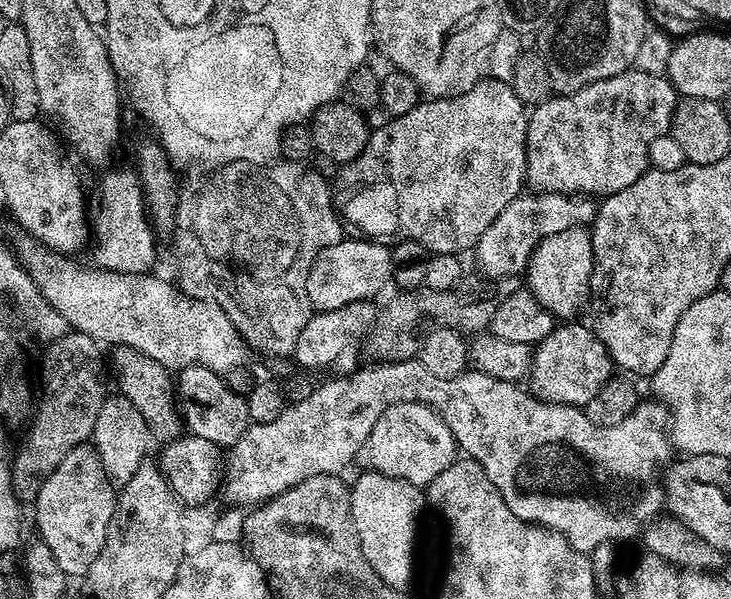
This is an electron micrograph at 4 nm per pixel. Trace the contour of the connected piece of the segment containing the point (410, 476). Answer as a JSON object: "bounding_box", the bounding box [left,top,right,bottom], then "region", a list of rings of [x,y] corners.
{"bounding_box":[358,402,458,486],"region":[[[416,402],[388,405],[378,422],[374,422],[374,430],[370,430],[358,457],[365,469],[408,480],[417,486],[427,486],[456,459],[458,449],[450,426],[428,405]]]}

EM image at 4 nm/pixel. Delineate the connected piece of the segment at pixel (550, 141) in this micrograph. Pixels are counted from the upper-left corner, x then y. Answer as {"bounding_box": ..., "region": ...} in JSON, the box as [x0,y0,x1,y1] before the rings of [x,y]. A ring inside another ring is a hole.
{"bounding_box":[525,70,678,198],"region":[[[635,70],[614,74],[614,78],[602,78],[590,86],[582,86],[582,90],[577,92],[549,96],[541,104],[535,105],[528,117],[528,133],[525,136],[525,150],[528,152],[527,183],[529,185],[533,184],[531,187],[537,193],[591,194],[596,198],[602,198],[618,190],[626,190],[626,186],[630,186],[630,182],[638,182],[638,178],[642,178],[642,174],[649,171],[648,155],[652,152],[652,143],[659,136],[667,137],[669,135],[677,103],[678,93],[667,75],[655,76],[654,74],[646,74]]]}

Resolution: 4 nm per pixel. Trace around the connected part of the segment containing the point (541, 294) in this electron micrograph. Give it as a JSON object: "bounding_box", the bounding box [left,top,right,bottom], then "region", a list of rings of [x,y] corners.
{"bounding_box":[524,227,595,322],"region":[[[576,227],[544,239],[531,254],[524,276],[528,290],[538,298],[539,304],[555,319],[568,322],[577,319],[579,317],[577,315],[583,309],[585,311],[591,303],[594,268],[595,260],[593,258],[591,233],[585,227]]]}

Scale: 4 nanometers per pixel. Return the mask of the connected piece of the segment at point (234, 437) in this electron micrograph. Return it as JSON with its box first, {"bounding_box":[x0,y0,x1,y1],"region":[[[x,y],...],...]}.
{"bounding_box":[174,364,248,446],"region":[[[191,364],[189,368],[179,369],[178,379],[174,384],[174,400],[178,405],[182,424],[191,435],[206,438],[218,446],[231,446],[238,442],[239,436],[248,427],[248,405],[245,397],[227,388],[221,373]]]}

